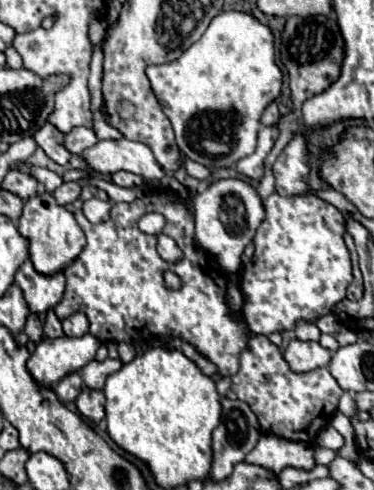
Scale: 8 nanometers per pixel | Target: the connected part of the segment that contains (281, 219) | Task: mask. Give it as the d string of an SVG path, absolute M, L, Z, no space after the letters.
M279 193L269 195L265 201L265 219L257 229L253 239L255 255L253 269L243 275L241 291L245 295L243 317L249 321L249 329L259 335L293 331L297 321L315 323L319 317L329 315L335 303L347 297L347 287L353 281L351 273L351 255L343 241L345 217L331 203L319 199L317 195L291 195L281 197Z

